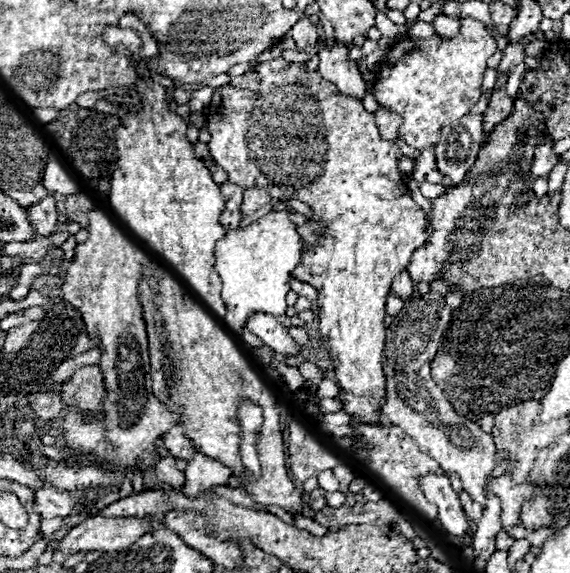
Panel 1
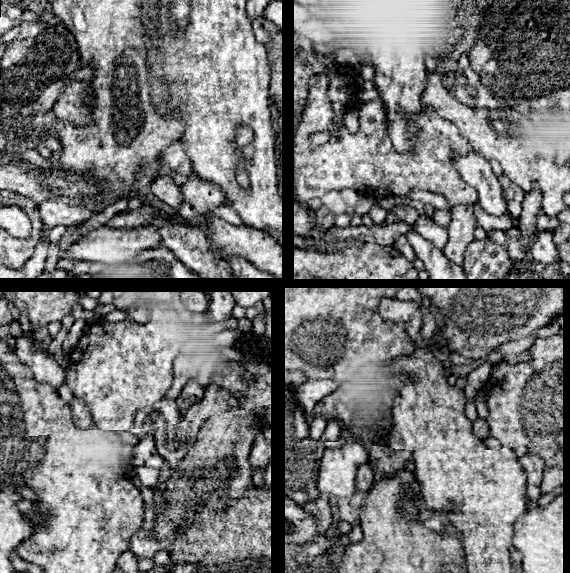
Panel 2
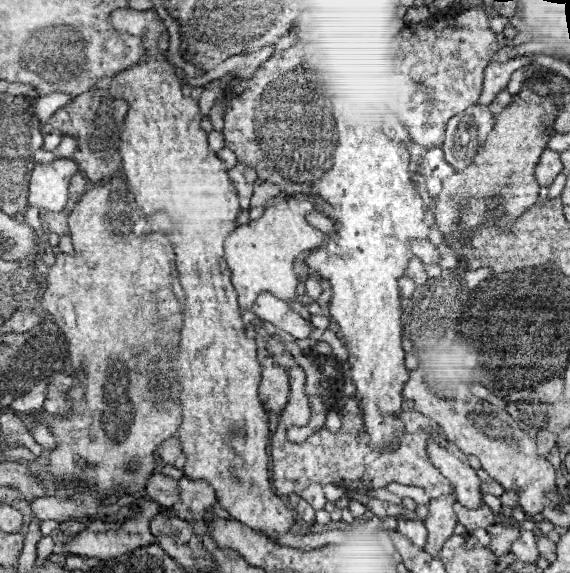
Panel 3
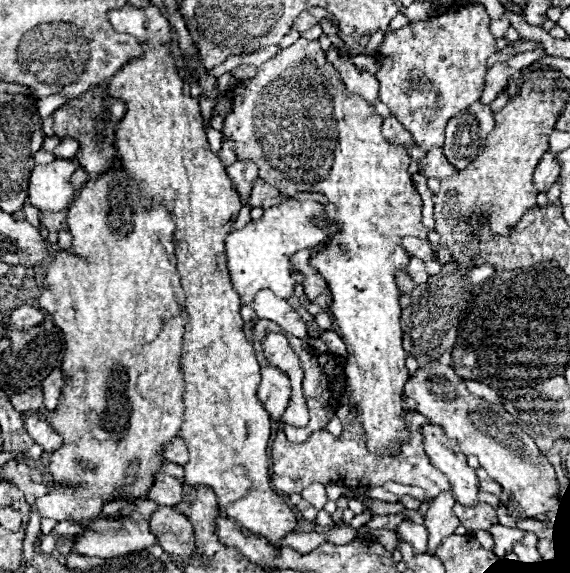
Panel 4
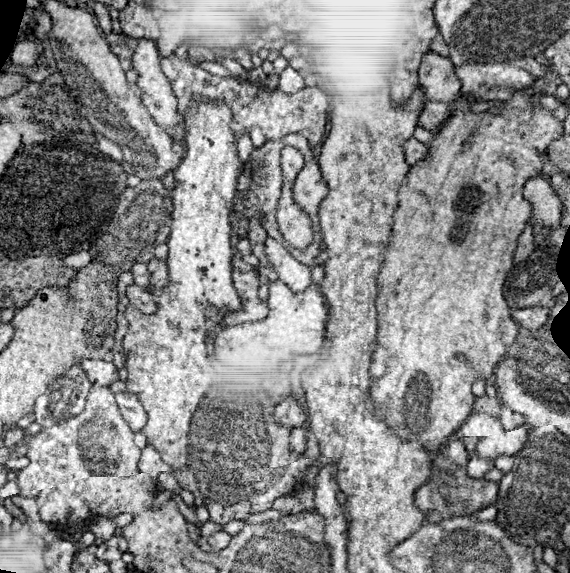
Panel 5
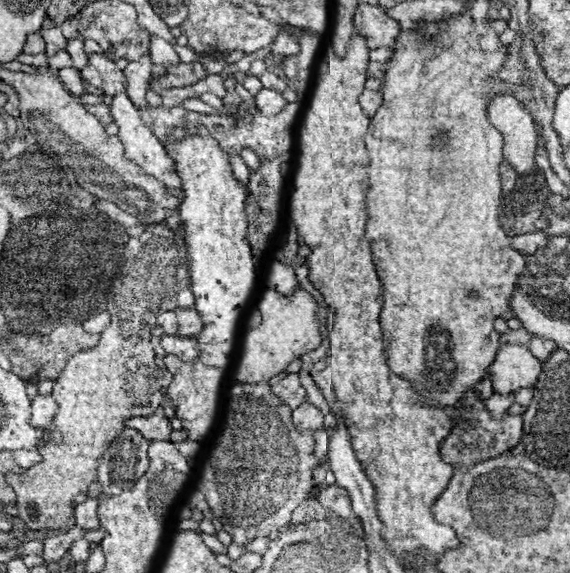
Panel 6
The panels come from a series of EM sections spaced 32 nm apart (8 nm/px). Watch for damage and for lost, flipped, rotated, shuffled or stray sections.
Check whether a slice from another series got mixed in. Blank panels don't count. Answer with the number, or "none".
none

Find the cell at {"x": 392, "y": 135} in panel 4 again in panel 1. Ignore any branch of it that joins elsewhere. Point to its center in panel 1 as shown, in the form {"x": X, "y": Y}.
{"x": 389, "y": 125}

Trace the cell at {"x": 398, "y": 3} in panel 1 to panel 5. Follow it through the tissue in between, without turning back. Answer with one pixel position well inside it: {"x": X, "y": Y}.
{"x": 108, "y": 550}

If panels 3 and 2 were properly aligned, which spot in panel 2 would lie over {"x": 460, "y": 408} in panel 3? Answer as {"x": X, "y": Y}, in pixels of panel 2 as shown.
{"x": 481, "y": 113}

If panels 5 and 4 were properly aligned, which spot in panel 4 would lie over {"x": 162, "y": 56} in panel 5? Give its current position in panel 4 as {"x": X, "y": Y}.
{"x": 446, "y": 488}

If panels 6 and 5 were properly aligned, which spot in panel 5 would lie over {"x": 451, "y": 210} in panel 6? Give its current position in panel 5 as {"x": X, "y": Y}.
{"x": 461, "y": 271}

